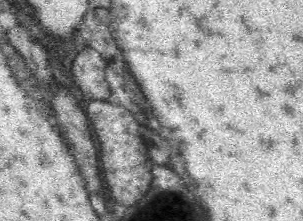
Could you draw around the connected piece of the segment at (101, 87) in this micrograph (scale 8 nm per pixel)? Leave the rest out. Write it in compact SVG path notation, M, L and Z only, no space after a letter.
M86 47L74 60L74 81L89 101L111 101L111 90L106 80L108 62L98 51Z

